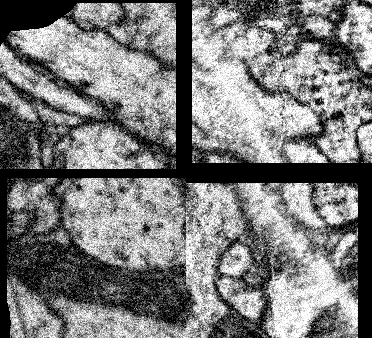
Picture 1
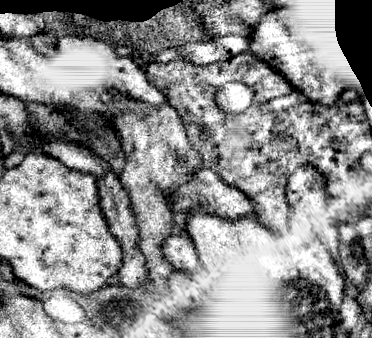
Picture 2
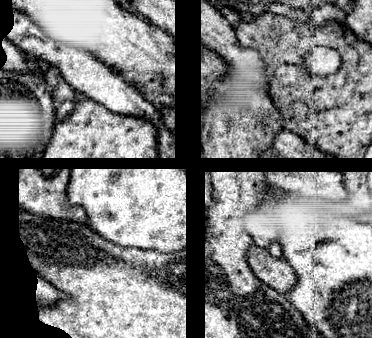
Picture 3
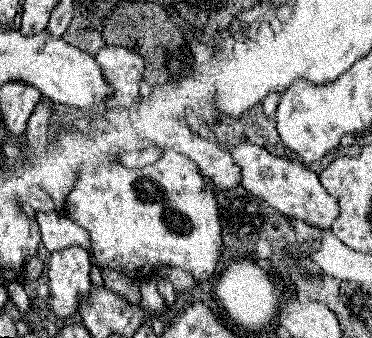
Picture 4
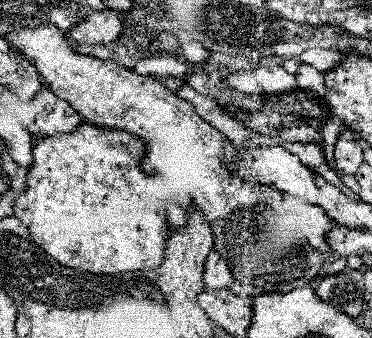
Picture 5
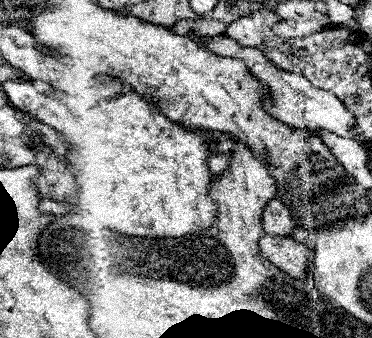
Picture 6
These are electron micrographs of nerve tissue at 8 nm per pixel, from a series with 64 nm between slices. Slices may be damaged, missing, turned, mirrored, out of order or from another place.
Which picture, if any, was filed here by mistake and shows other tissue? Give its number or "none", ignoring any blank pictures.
4

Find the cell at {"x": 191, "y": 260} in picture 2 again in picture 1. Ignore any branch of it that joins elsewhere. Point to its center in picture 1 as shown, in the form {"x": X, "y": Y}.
{"x": 235, "y": 262}

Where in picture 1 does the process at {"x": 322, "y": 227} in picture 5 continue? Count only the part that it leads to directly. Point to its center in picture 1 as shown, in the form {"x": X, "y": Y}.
{"x": 297, "y": 192}

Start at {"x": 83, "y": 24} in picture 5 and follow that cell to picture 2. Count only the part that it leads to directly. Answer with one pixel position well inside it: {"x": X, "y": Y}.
{"x": 10, "y": 23}

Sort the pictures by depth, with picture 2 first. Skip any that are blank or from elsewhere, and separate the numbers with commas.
2, 3, 1, 6, 5

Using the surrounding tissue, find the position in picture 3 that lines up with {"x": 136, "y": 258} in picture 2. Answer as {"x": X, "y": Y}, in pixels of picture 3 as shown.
{"x": 213, "y": 225}

